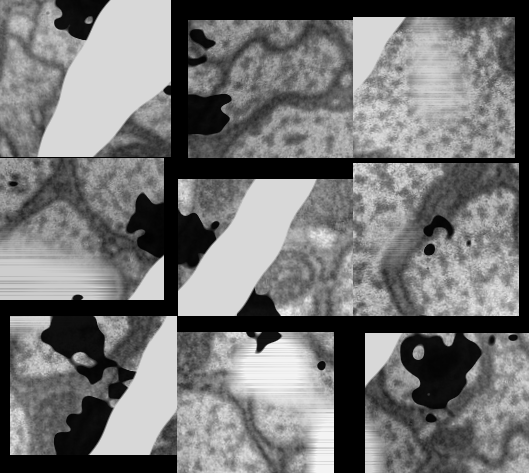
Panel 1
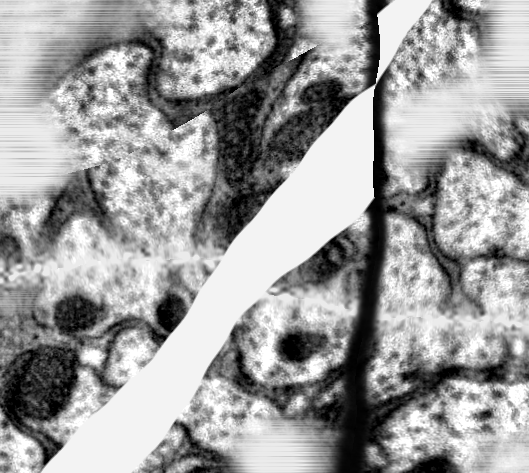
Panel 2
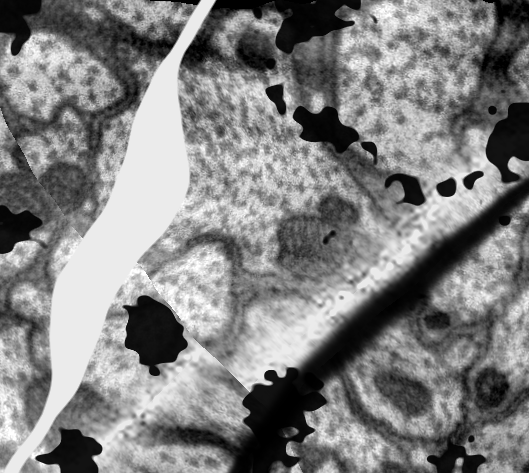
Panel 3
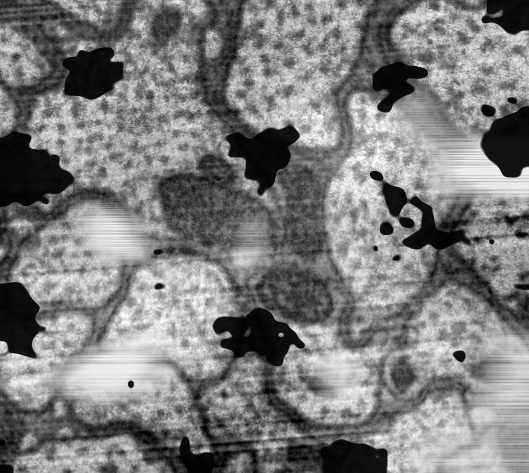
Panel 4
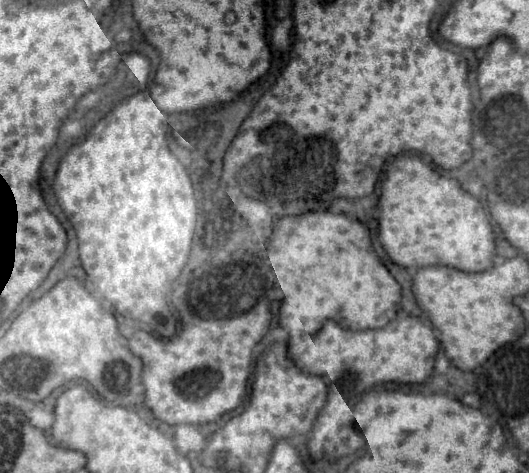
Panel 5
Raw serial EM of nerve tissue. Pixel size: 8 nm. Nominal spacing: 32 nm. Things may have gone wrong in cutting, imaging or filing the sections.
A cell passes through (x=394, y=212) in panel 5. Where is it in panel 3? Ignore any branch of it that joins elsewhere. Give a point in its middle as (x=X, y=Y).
(x=186, y=295)

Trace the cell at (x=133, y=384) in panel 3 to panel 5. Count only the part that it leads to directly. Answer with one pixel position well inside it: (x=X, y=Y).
(x=476, y=313)

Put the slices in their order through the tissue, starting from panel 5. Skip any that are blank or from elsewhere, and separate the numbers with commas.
5, 3, 2, 1, 4

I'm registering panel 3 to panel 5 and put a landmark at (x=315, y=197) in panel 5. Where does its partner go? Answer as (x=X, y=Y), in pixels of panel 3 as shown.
(x=297, y=277)

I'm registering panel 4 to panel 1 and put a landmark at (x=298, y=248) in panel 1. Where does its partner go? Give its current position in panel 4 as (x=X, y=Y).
(x=268, y=265)

